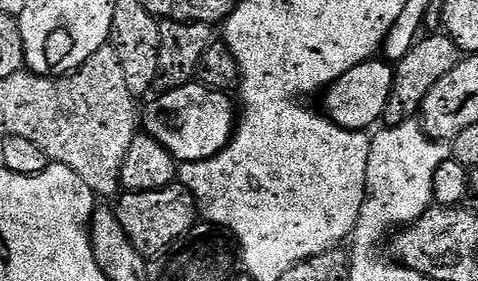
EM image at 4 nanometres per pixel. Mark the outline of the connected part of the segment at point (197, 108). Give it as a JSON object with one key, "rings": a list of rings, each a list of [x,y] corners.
{"rings":[[[192,82],[183,86],[176,86],[164,91],[165,93],[159,100],[152,102],[147,116],[143,118],[144,131],[150,138],[156,140],[161,146],[171,152],[178,163],[182,162],[202,162],[205,159],[215,157],[220,151],[228,146],[233,131],[236,129],[237,108],[233,104],[228,93],[217,91],[200,82]]]}

